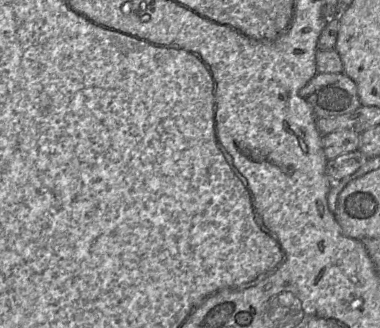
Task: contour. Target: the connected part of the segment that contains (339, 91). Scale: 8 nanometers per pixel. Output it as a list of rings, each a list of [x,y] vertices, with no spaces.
[[[319,73],[299,90],[316,118],[335,117],[361,106],[357,86],[345,73]]]

